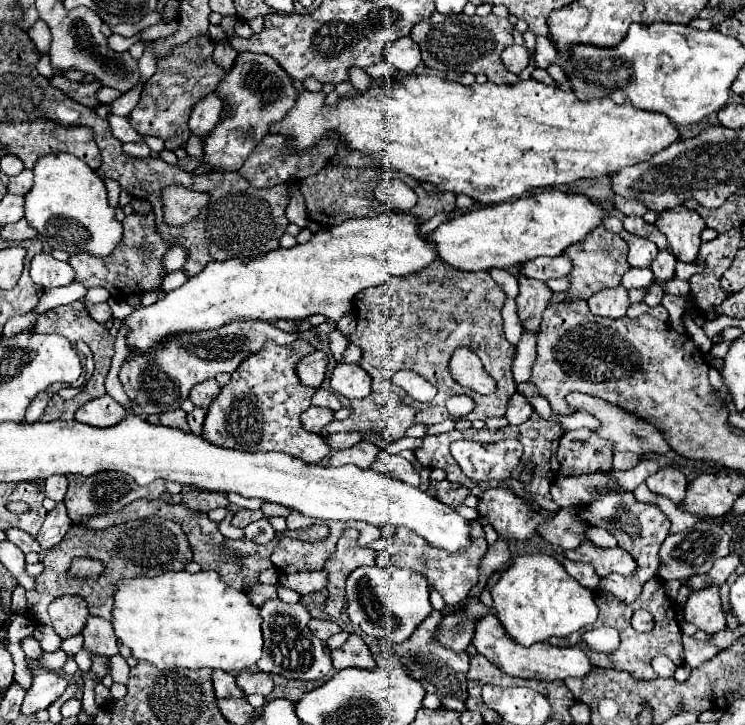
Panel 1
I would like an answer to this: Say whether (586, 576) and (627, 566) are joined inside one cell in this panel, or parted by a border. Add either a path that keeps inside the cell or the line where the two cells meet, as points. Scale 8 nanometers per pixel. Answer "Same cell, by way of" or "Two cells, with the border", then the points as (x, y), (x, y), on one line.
Two cells, with the border (564, 558), (591, 565), (595, 573), (601, 578)

